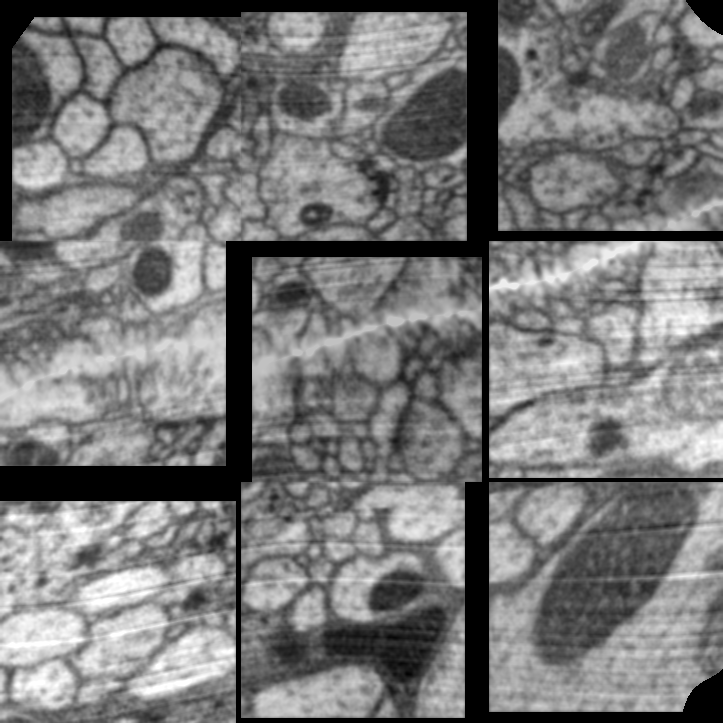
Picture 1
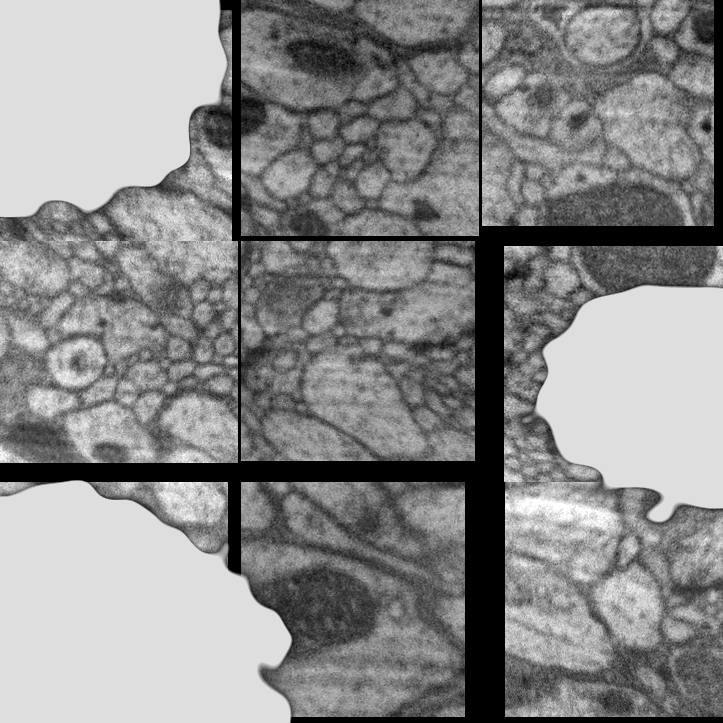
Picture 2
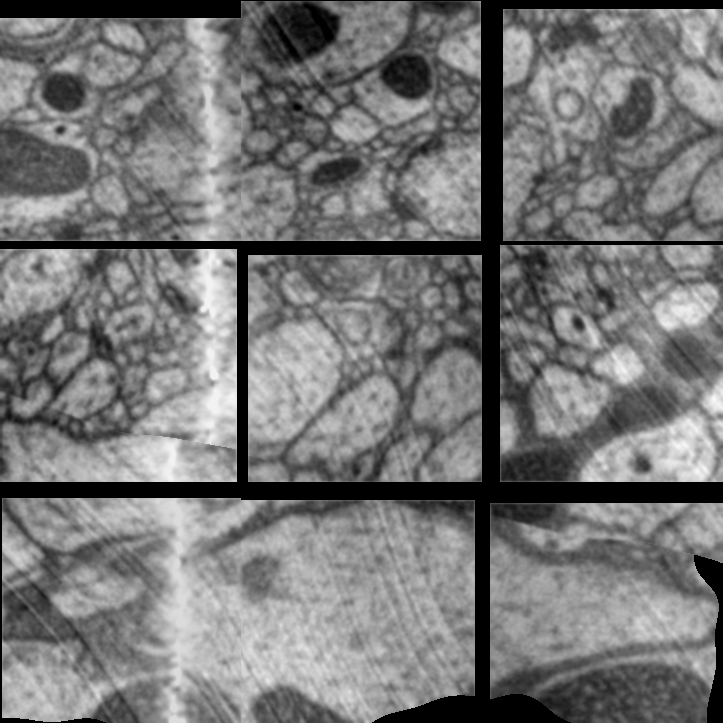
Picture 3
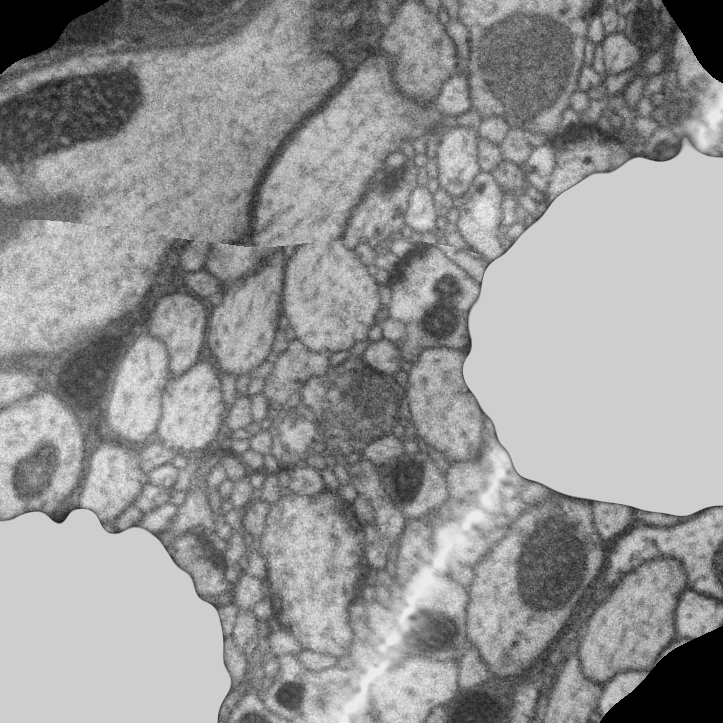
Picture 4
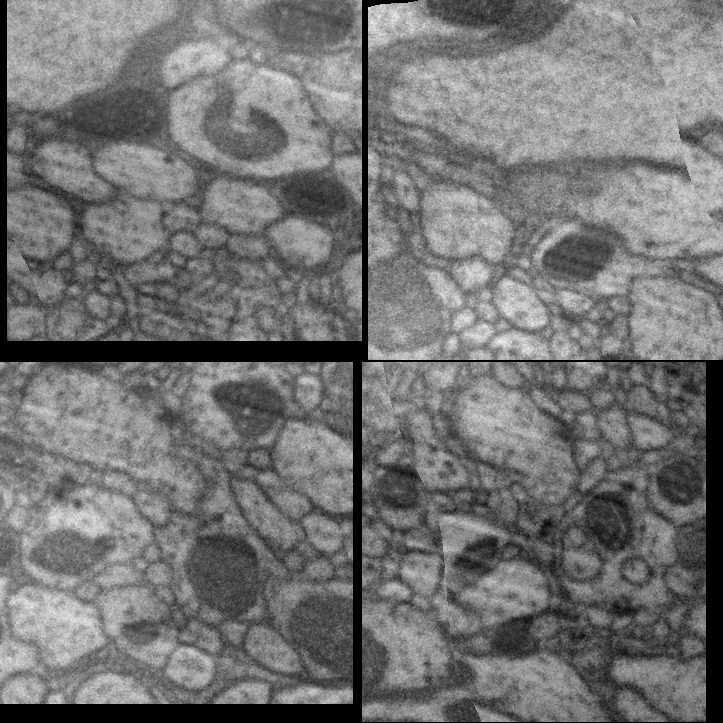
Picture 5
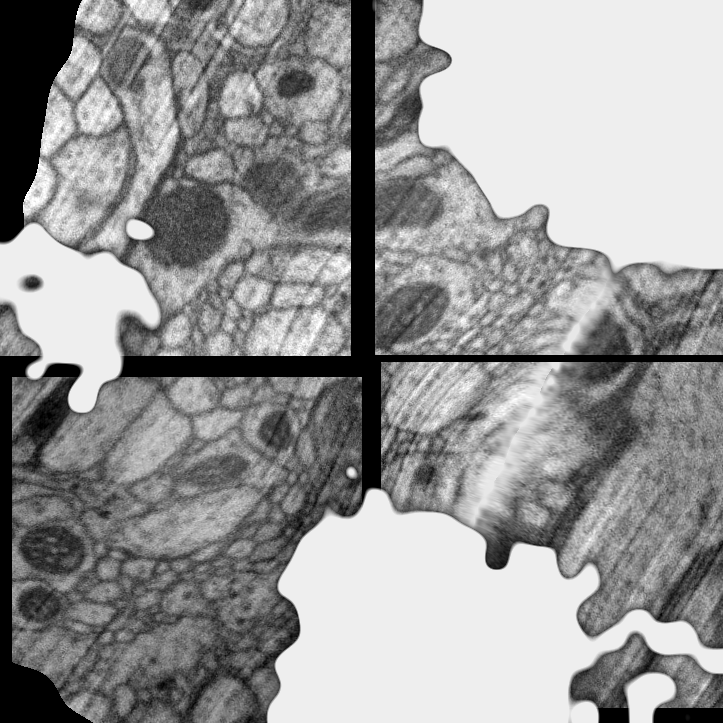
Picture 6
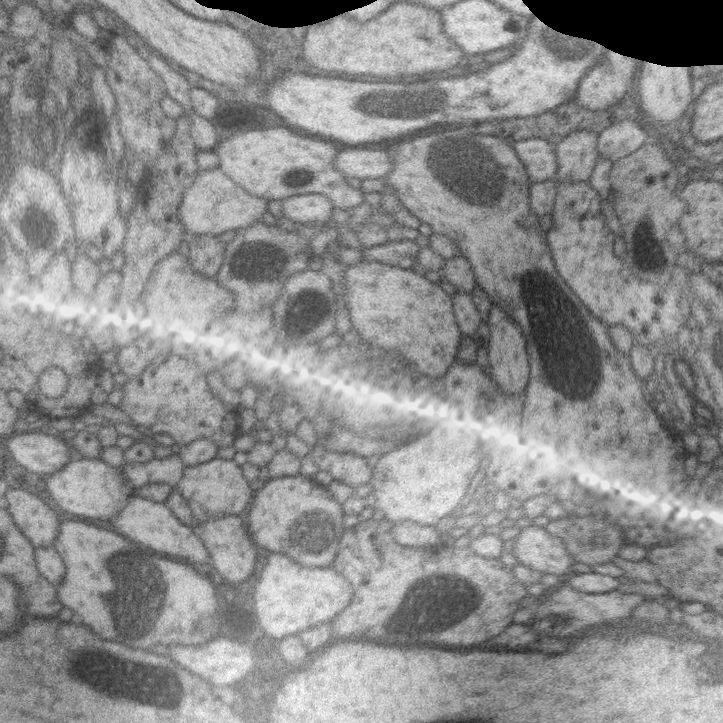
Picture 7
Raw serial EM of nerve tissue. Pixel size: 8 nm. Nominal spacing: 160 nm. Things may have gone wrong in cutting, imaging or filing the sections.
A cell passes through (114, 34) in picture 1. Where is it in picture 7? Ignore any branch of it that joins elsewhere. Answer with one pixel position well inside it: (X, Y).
(480, 27)

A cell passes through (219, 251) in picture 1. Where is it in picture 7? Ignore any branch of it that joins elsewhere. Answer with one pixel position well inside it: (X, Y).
(311, 209)

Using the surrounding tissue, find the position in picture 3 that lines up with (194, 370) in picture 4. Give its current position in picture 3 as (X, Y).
(435, 412)

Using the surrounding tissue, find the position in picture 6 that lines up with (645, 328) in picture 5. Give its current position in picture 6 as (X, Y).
(464, 366)

